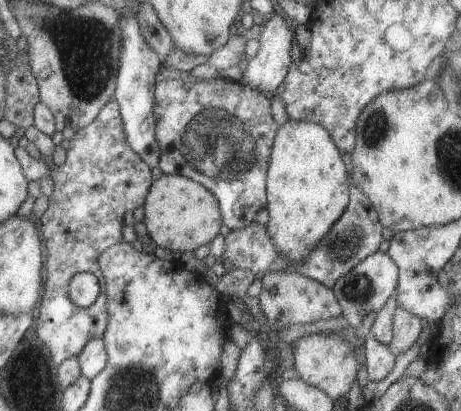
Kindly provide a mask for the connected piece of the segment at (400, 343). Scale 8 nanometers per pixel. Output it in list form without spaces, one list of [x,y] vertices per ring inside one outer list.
[[[405,308],[395,310],[393,314],[393,340],[389,348],[395,356],[409,350],[418,340],[425,323],[411,315]]]

